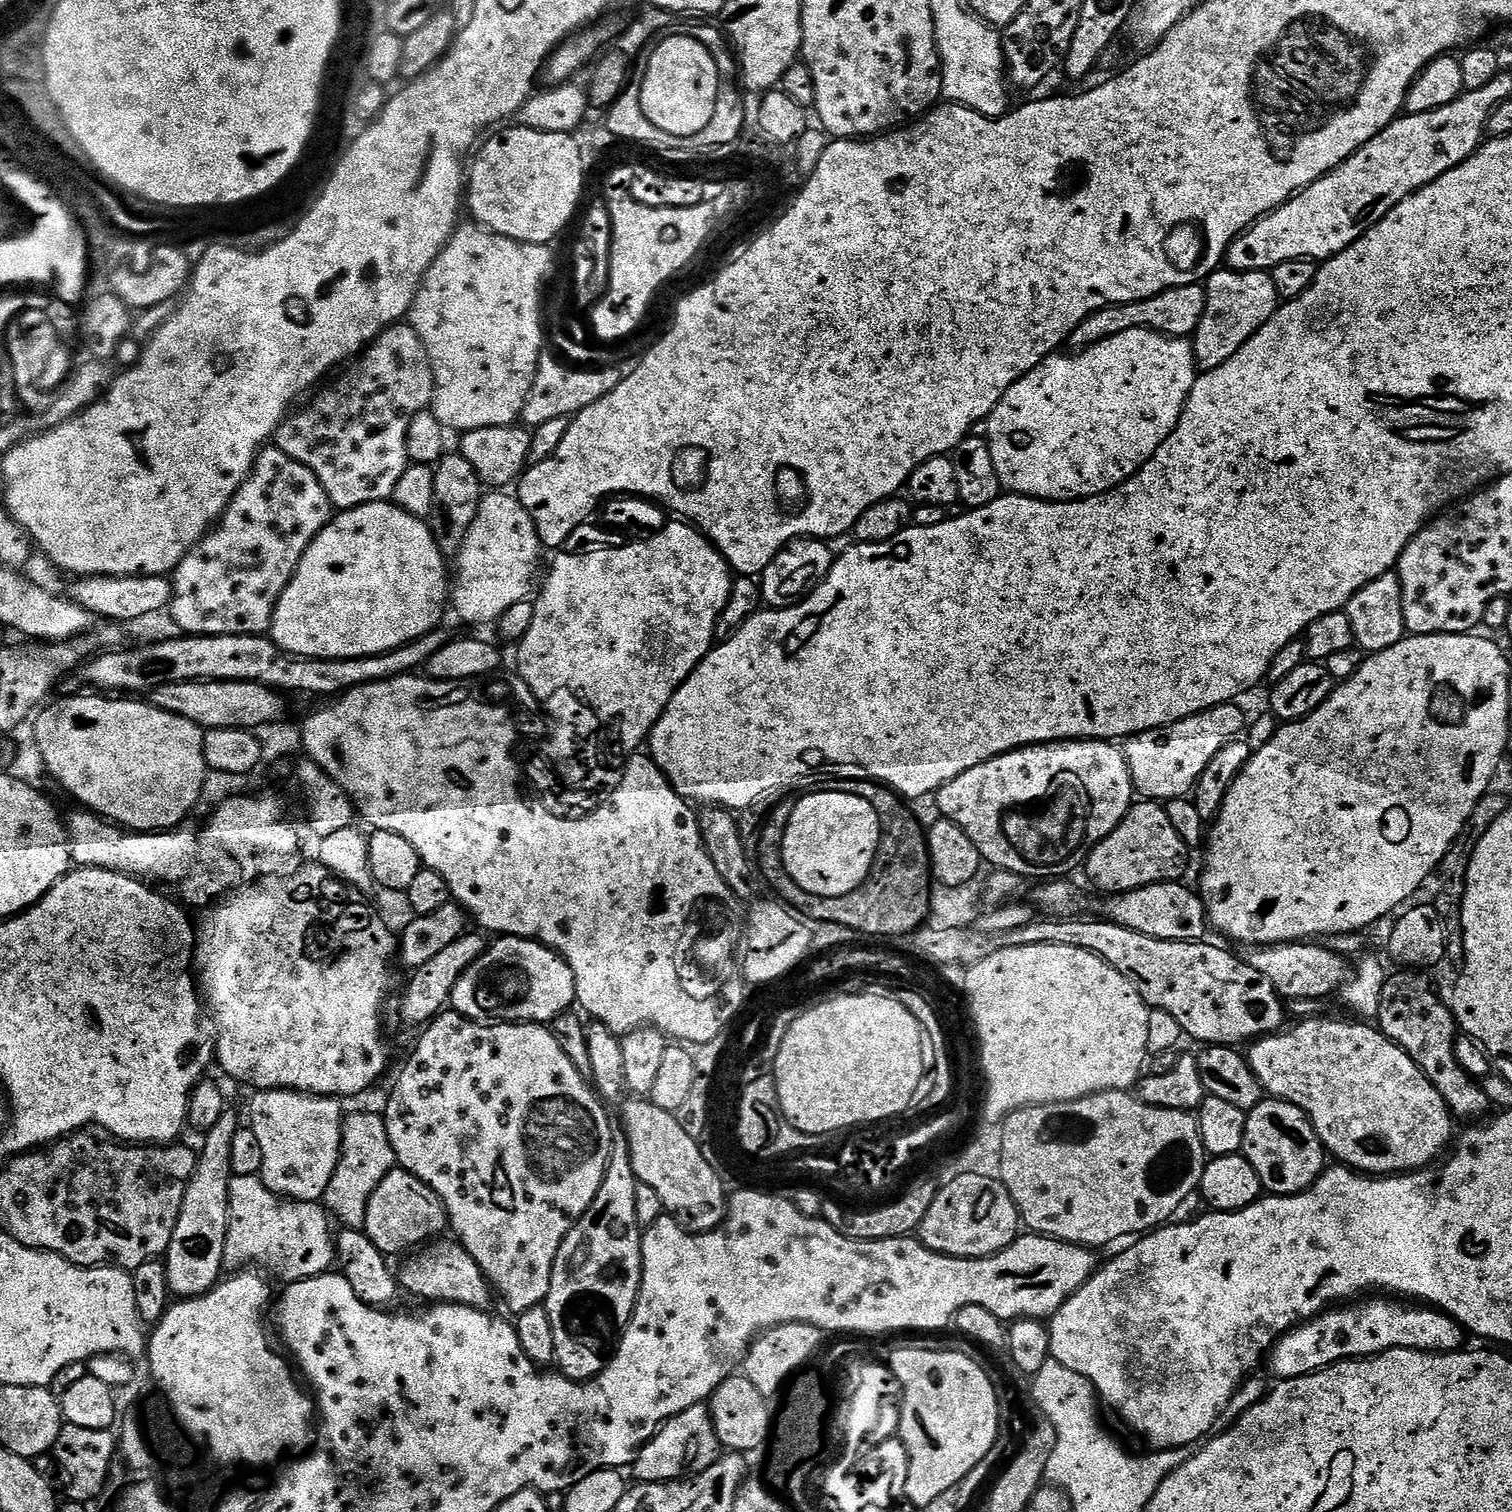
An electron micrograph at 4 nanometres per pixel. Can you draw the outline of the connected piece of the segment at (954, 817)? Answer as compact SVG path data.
M1065 740L1016 748L1013 752L990 758L946 782L946 786L935 793L935 800L943 819L966 830L966 838L978 846L981 861L988 861L996 870L1012 872L1021 878L1064 878L1079 864L1081 867L1094 846L1120 825L1134 803L1134 789L1124 753L1115 743Z

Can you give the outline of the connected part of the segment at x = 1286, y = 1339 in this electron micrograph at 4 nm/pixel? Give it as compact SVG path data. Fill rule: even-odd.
M1364 1298L1347 1306L1333 1307L1312 1320L1297 1324L1276 1341L1270 1360L1272 1359L1272 1372L1276 1378L1293 1380L1299 1376L1321 1372L1343 1360L1377 1356L1395 1348L1417 1348L1423 1352L1441 1354L1458 1352L1465 1347L1464 1339L1464 1329L1445 1312L1437 1312L1431 1306L1409 1306L1396 1298Z

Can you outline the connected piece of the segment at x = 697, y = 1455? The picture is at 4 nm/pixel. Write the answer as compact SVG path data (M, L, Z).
M695 1404L690 1406L690 1410L667 1420L656 1431L656 1437L644 1445L644 1449L636 1455L636 1461L630 1466L630 1472L636 1475L635 1479L641 1484L683 1480L697 1476L702 1470L714 1466L714 1462L720 1459L721 1455L720 1439L714 1430L709 1405Z

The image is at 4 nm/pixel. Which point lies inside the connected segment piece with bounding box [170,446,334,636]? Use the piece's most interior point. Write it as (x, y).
(229, 583)

